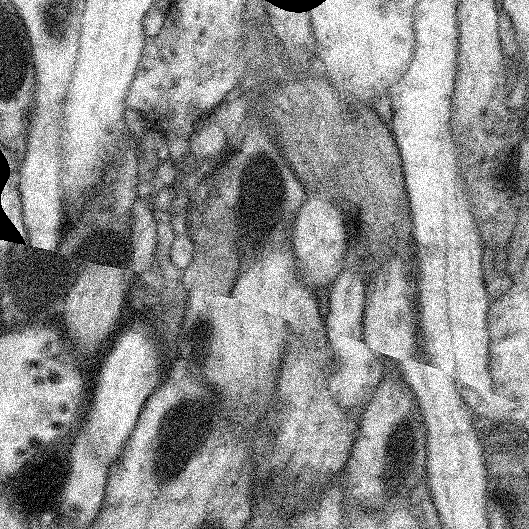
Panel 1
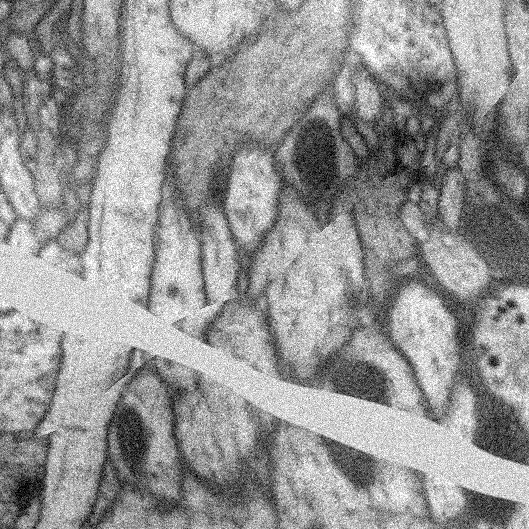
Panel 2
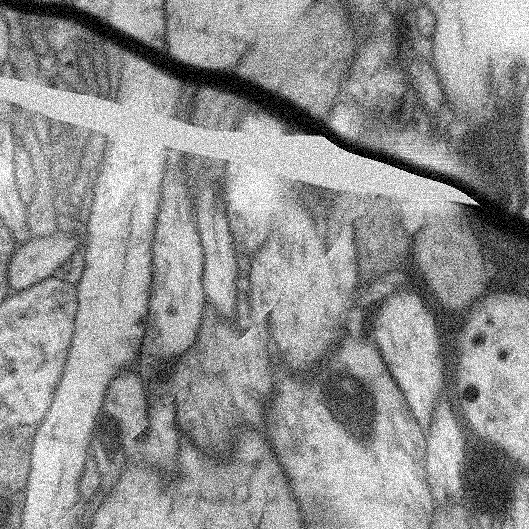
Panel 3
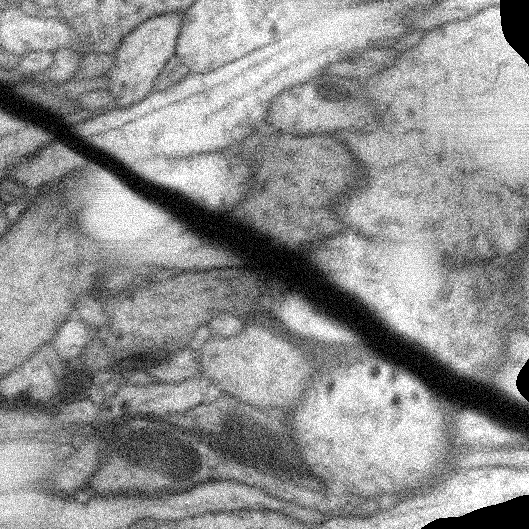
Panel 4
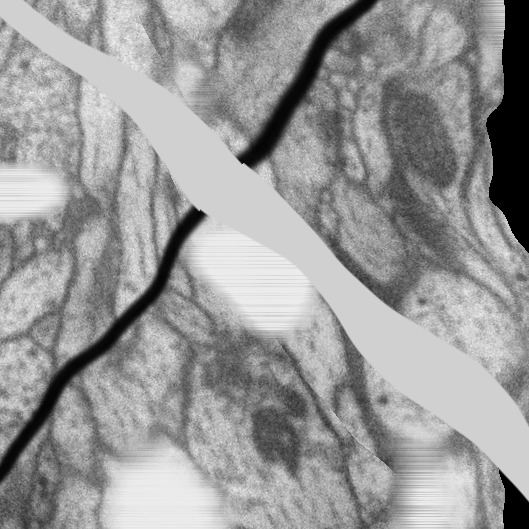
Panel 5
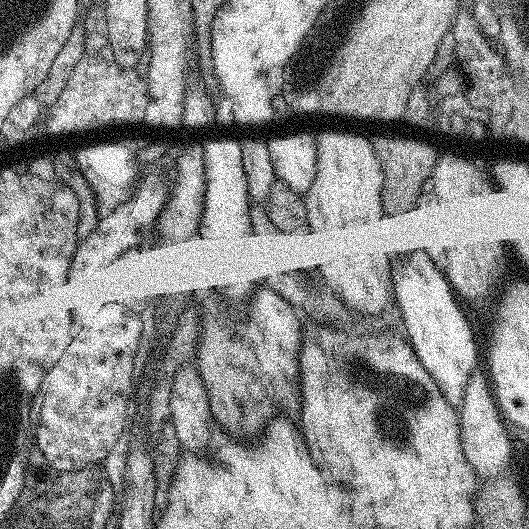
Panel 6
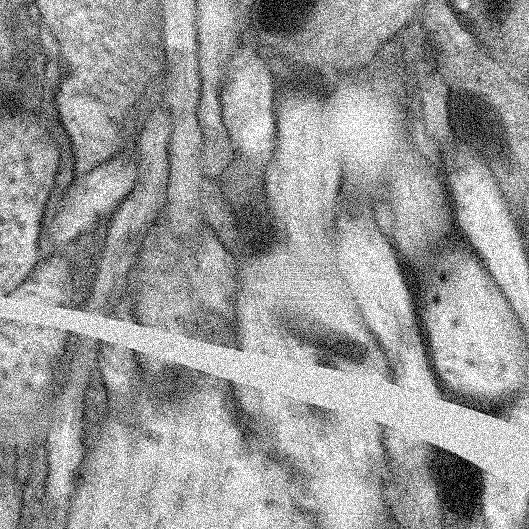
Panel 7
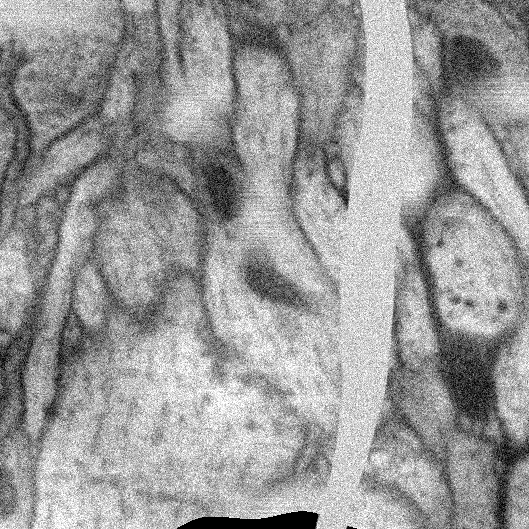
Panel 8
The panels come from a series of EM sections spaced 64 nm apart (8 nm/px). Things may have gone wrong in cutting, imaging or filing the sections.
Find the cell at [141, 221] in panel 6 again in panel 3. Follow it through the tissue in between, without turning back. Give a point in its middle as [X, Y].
[35, 261]

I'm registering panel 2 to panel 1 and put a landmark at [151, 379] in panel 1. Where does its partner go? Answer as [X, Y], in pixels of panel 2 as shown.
[402, 340]

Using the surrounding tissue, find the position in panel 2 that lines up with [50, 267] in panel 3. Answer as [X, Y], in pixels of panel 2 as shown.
[55, 236]

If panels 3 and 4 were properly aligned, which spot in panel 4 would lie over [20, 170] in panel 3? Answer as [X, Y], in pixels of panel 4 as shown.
[46, 59]

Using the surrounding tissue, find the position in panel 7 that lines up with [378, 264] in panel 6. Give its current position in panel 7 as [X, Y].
[329, 233]

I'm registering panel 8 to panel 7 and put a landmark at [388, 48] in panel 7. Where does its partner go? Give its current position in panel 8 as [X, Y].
[337, 2]

